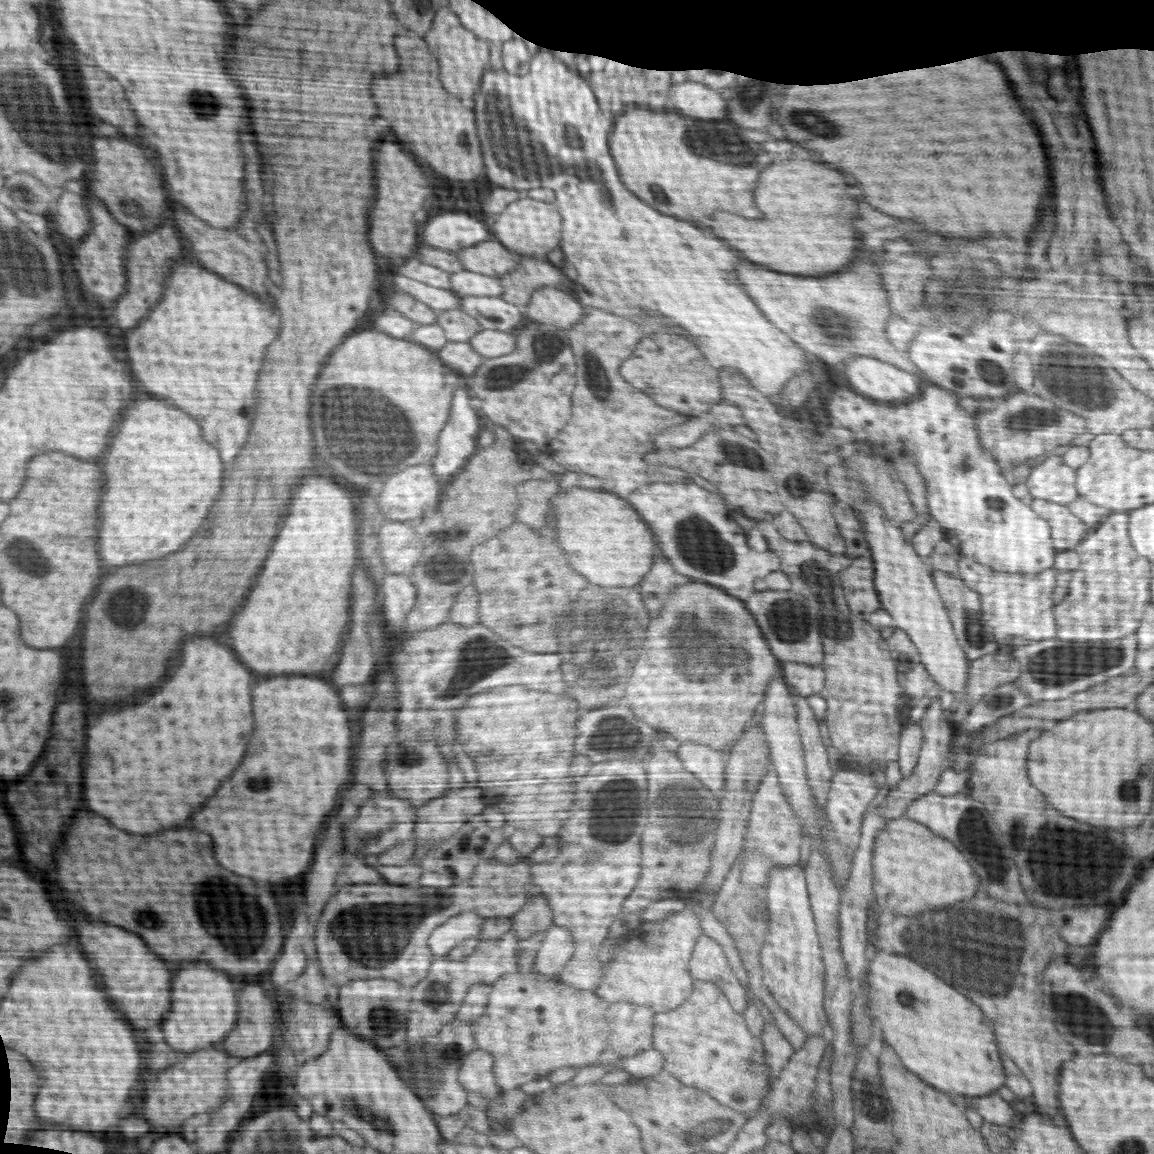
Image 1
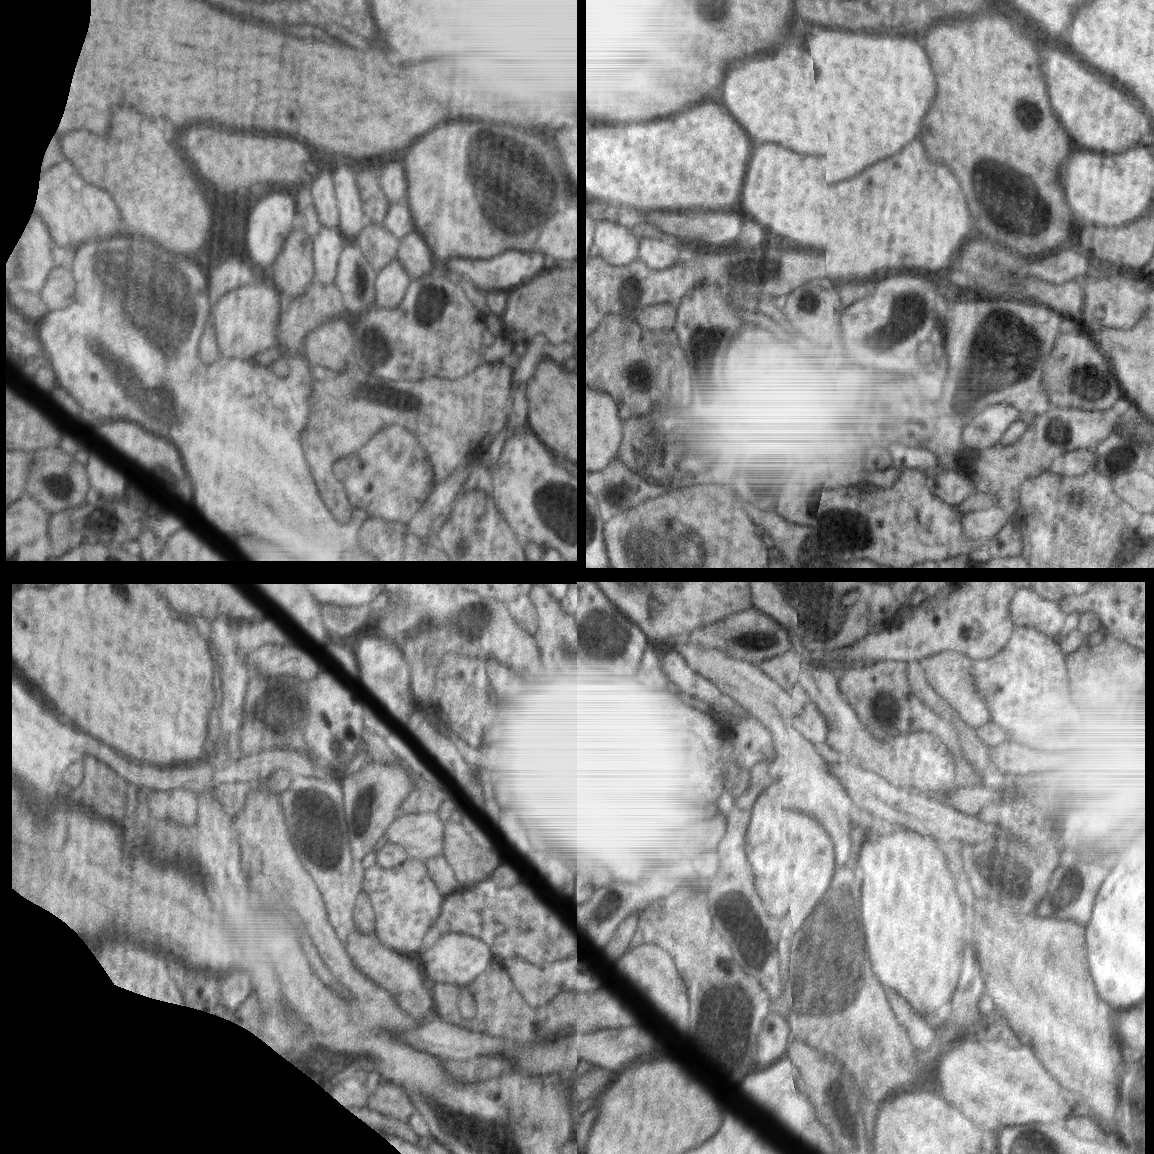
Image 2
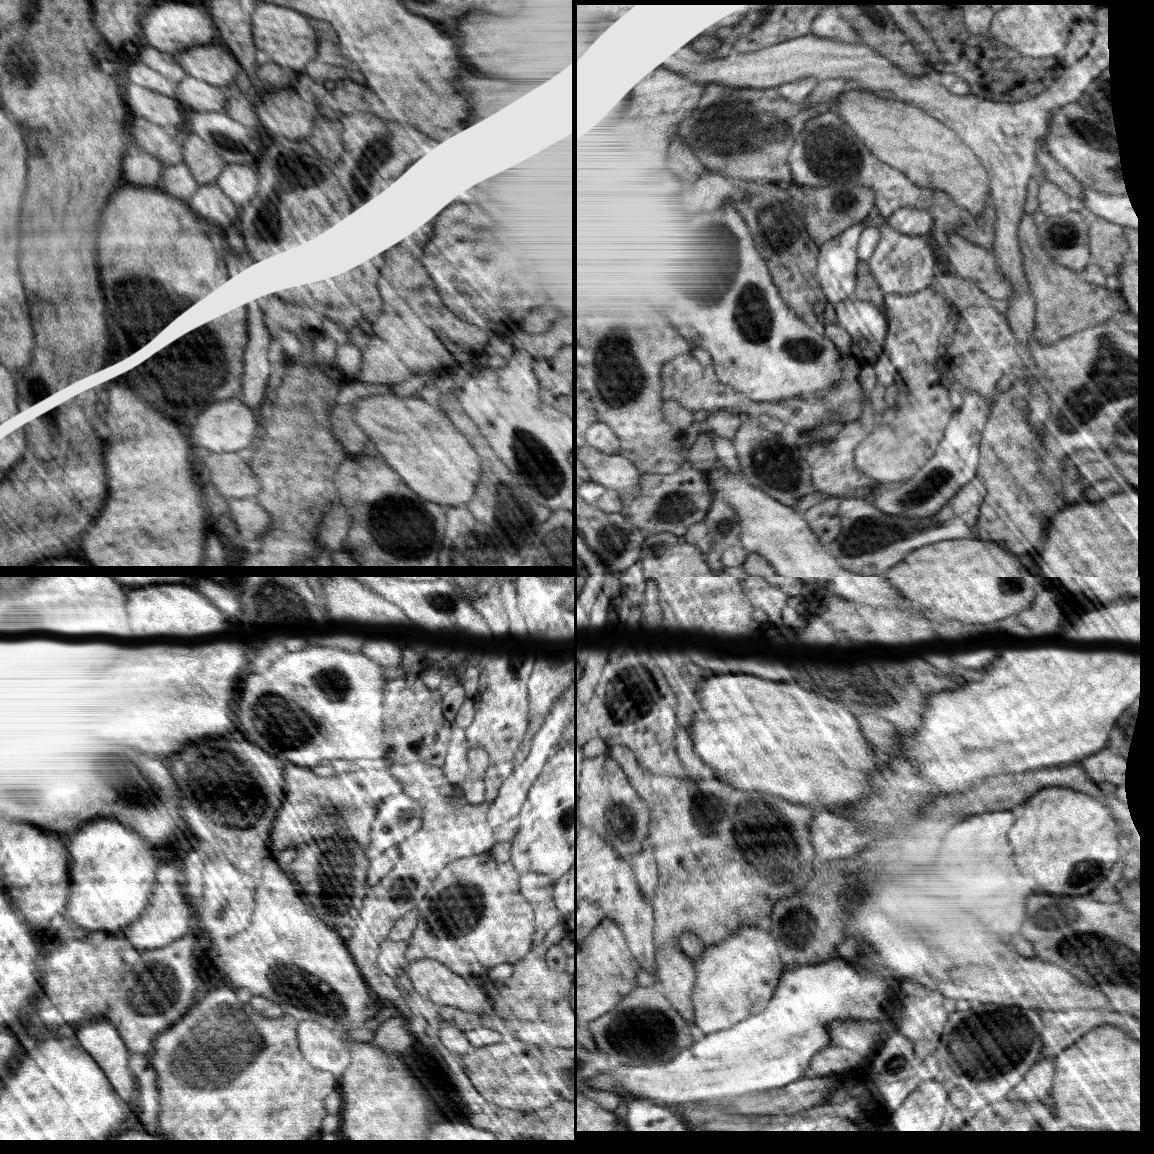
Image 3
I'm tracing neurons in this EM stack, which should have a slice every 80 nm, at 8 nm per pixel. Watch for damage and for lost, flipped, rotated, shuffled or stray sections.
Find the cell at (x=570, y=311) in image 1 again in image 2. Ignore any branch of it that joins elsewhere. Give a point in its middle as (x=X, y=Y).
(x=329, y=346)

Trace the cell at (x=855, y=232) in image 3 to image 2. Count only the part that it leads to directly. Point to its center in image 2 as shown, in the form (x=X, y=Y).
(x=422, y=835)

